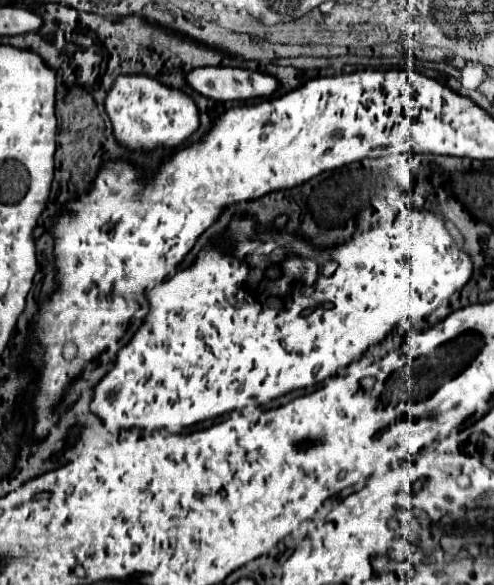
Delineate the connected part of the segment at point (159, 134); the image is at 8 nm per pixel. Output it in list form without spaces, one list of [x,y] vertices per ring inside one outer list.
[[[119,75],[103,105],[113,125],[115,141],[127,151],[151,153],[157,147],[175,149],[185,143],[201,125],[199,107],[187,93],[163,85],[147,75]]]

